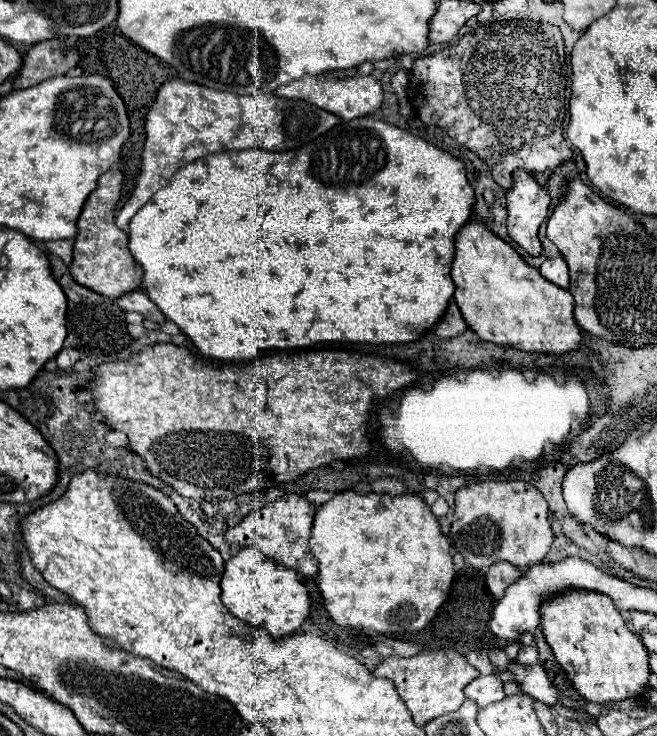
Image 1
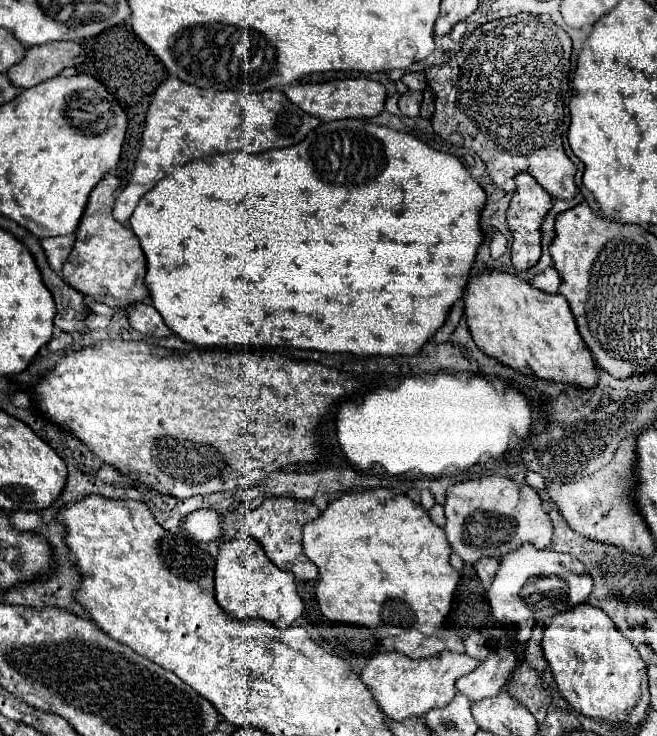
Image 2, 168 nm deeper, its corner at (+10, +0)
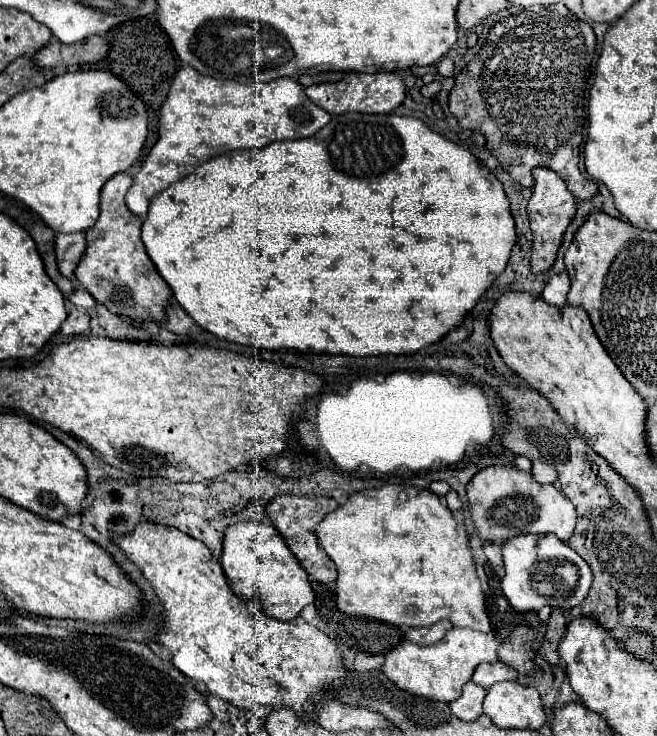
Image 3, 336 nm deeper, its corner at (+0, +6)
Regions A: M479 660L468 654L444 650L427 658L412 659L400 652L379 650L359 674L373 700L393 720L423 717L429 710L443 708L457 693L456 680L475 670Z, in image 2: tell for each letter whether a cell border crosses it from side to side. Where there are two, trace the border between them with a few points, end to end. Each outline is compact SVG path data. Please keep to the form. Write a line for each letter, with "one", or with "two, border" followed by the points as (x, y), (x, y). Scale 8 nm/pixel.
A: one

